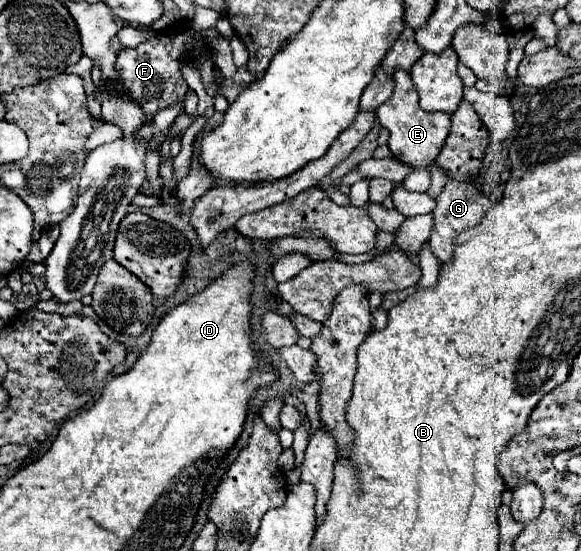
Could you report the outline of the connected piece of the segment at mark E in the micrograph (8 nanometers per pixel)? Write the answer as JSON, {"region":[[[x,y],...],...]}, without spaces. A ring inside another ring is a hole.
{"region":[[[395,69],[393,73],[393,81],[395,81],[395,91],[393,95],[381,105],[381,109],[375,109],[377,119],[381,121],[381,125],[385,129],[389,129],[391,137],[389,137],[389,147],[393,151],[393,155],[399,161],[405,161],[413,167],[413,171],[405,177],[403,185],[407,191],[417,191],[417,193],[425,193],[429,189],[429,173],[427,173],[427,165],[435,161],[437,153],[441,151],[445,137],[449,135],[449,125],[451,125],[451,115],[447,113],[429,113],[423,111],[419,107],[419,97],[415,91],[415,83],[411,79],[411,75],[403,69]]]}

